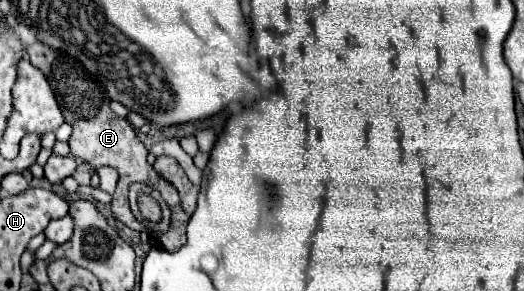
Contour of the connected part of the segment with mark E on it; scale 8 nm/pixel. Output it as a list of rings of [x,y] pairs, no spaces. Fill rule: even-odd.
[[[32,43],[28,47],[28,57],[30,57],[30,63],[36,65],[44,75],[46,79],[50,81],[54,93],[56,93],[56,99],[60,103],[60,109],[64,113],[64,119],[72,125],[72,135],[70,135],[70,149],[72,149],[72,155],[76,159],[82,159],[84,163],[92,165],[94,169],[100,169],[104,165],[108,167],[114,167],[118,173],[120,173],[120,179],[118,179],[118,187],[116,187],[116,193],[114,193],[114,199],[110,203],[110,209],[112,209],[112,215],[122,221],[124,225],[128,225],[130,229],[136,229],[136,231],[148,231],[152,239],[156,239],[166,251],[178,251],[184,243],[186,243],[186,225],[188,225],[188,219],[190,215],[184,213],[182,205],[180,205],[180,197],[178,197],[178,191],[166,183],[154,169],[152,165],[146,163],[146,147],[140,143],[136,131],[132,129],[132,125],[126,121],[126,119],[120,119],[116,117],[112,111],[110,111],[110,99],[106,97],[106,91],[98,85],[98,81],[94,81],[82,67],[78,61],[74,61],[72,57],[68,57],[66,53],[54,53],[54,49],[46,49],[46,45],[42,43]],[[132,183],[144,183],[144,185],[150,185],[154,189],[158,189],[162,193],[162,199],[166,201],[166,205],[170,207],[172,211],[172,217],[170,217],[170,227],[166,233],[154,233],[150,229],[146,229],[142,223],[138,223],[138,219],[132,215],[130,211],[130,203],[128,203],[128,187]]]

